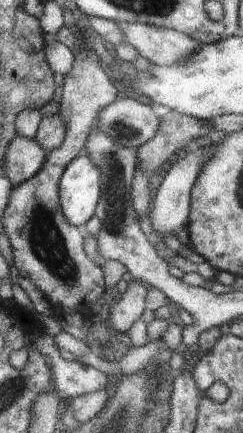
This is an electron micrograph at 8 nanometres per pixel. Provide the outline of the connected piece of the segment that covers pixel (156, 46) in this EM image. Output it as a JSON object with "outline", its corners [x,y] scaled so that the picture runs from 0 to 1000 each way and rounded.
{"outline":[[[535,51],[494,53],[494,62],[514,95],[630,148],[757,145],[831,104],[778,81],[691,65]]]}

